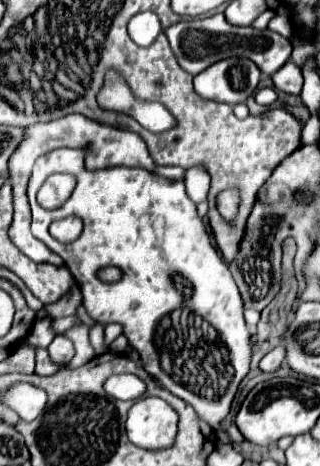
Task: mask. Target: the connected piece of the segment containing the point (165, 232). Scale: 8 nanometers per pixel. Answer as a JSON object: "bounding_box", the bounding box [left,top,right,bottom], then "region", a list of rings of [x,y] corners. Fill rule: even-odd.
{"bounding_box":[27,147,253,431],"region":[[[63,147],[63,149],[49,151],[35,161],[29,187],[27,187],[27,195],[29,195],[29,203],[33,211],[31,231],[53,253],[61,255],[67,269],[79,281],[79,287],[83,291],[83,305],[89,317],[99,321],[101,325],[121,323],[123,335],[129,339],[129,345],[139,351],[139,359],[145,371],[153,375],[167,391],[187,401],[197,411],[197,415],[217,431],[219,423],[229,413],[237,385],[249,371],[249,359],[253,353],[251,333],[247,331],[247,325],[243,319],[243,301],[241,301],[237,283],[233,281],[233,275],[229,273],[229,265],[223,261],[223,257],[219,257],[217,249],[211,245],[209,231],[203,219],[197,215],[197,207],[189,199],[183,181],[173,181],[167,177],[159,177],[155,173],[149,173],[145,169],[127,169],[127,167],[113,167],[113,169],[93,173],[85,169],[83,159],[85,159],[85,153],[81,153],[81,149]],[[53,173],[75,175],[77,187],[73,195],[59,209],[47,211],[35,201],[35,195],[41,183]],[[69,215],[75,215],[83,221],[83,233],[79,235],[77,241],[63,245],[49,235],[49,225]],[[103,267],[119,267],[123,273],[121,281],[103,283],[97,277],[97,271]],[[179,309],[187,313],[169,315]],[[143,331],[167,333],[167,337],[163,335],[147,337],[143,335]]]}

